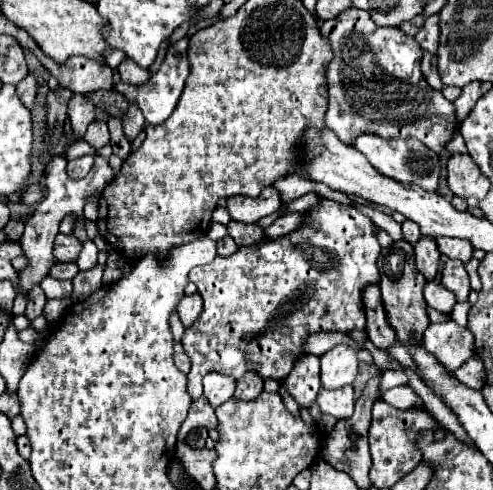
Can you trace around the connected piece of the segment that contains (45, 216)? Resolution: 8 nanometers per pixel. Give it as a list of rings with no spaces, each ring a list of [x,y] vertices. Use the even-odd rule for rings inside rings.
[[[57,156],[57,158],[53,158],[53,162],[49,162],[49,166],[45,166],[45,180],[47,180],[47,196],[37,204],[35,212],[25,222],[25,232],[21,236],[23,254],[29,258],[29,266],[19,272],[19,280],[21,280],[21,286],[25,286],[25,292],[29,290],[29,286],[41,282],[49,274],[49,268],[55,262],[53,240],[59,232],[59,222],[63,220],[63,216],[75,212],[77,216],[83,218],[87,196],[93,194],[95,190],[103,190],[113,180],[113,170],[107,160],[95,160],[93,168],[89,170],[89,174],[83,180],[73,180],[67,174],[67,158]]]

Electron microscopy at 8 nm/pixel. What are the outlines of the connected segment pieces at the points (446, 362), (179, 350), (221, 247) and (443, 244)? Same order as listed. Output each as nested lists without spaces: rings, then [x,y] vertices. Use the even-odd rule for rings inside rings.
[[[453,320],[429,324],[423,334],[423,344],[443,366],[449,366],[453,372],[473,356],[473,336]]]
[[[177,342],[175,344],[175,354],[173,354],[173,360],[175,360],[175,366],[183,372],[183,374],[187,374],[189,372],[189,358],[187,358],[187,354],[185,354],[185,350],[183,350],[183,346]]]
[[[225,236],[217,242],[217,254],[219,256],[229,256],[229,254],[233,254],[233,250],[237,250],[237,244],[233,242],[233,238]]]
[[[435,238],[439,250],[449,256],[449,258],[459,258],[463,262],[467,262],[471,256],[473,256],[473,244],[467,242],[467,240],[461,240],[461,238]]]

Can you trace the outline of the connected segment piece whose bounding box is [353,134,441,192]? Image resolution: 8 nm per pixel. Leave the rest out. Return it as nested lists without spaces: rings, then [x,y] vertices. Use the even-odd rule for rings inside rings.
[[[359,134],[357,142],[353,144],[361,154],[365,154],[369,158],[369,162],[381,170],[381,174],[395,178],[397,182],[409,182],[409,184],[417,184],[427,192],[437,192],[439,188],[439,174],[441,174],[441,166],[439,166],[439,156],[433,154],[433,150],[421,146],[421,142],[413,142],[413,138],[409,140],[397,140],[397,142],[385,142],[381,138],[377,138],[375,134]]]

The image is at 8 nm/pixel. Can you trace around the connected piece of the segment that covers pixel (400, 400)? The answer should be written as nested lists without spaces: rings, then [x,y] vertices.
[[[399,386],[387,390],[382,395],[382,400],[399,409],[423,406],[421,398],[409,386]]]

